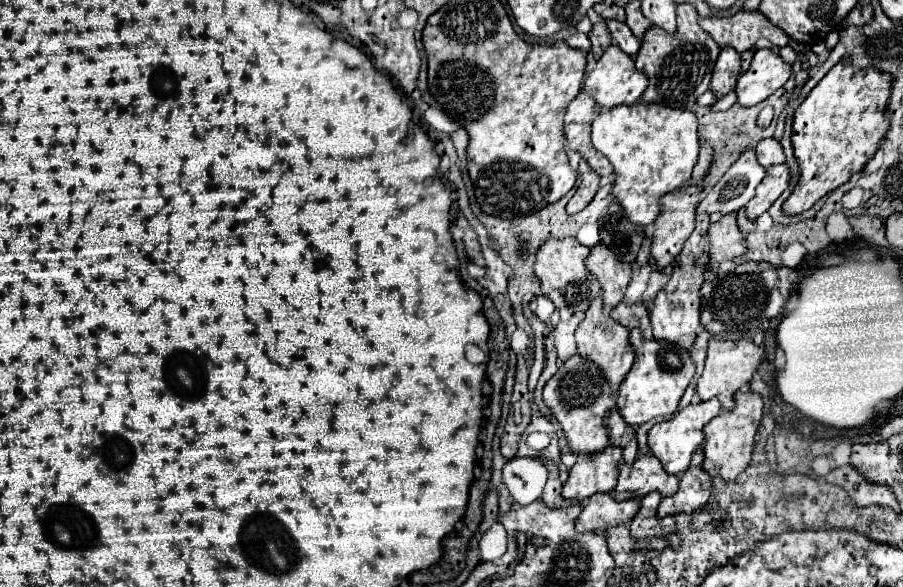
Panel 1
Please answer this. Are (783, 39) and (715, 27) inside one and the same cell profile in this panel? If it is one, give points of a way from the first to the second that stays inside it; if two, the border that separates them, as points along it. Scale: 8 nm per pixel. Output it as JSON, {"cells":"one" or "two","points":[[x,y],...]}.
{"cells":"one","points":[[744,19]]}

